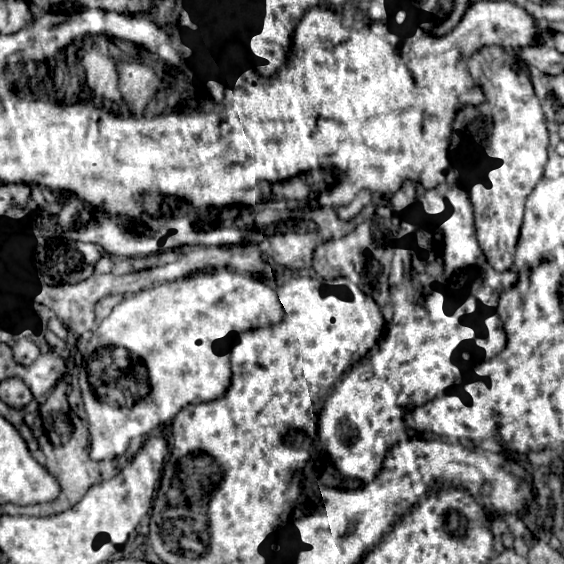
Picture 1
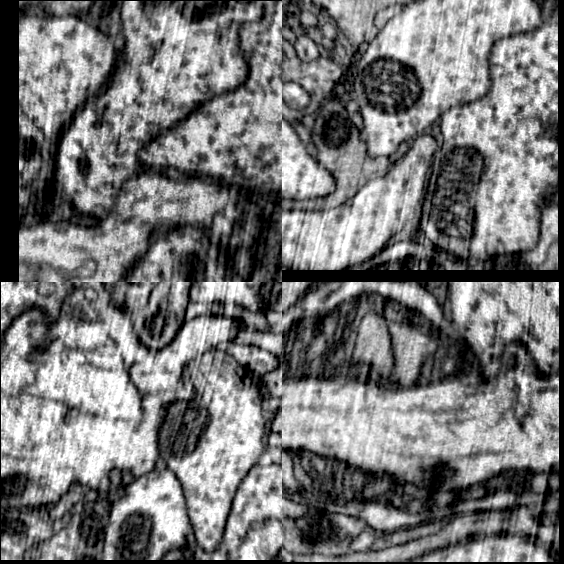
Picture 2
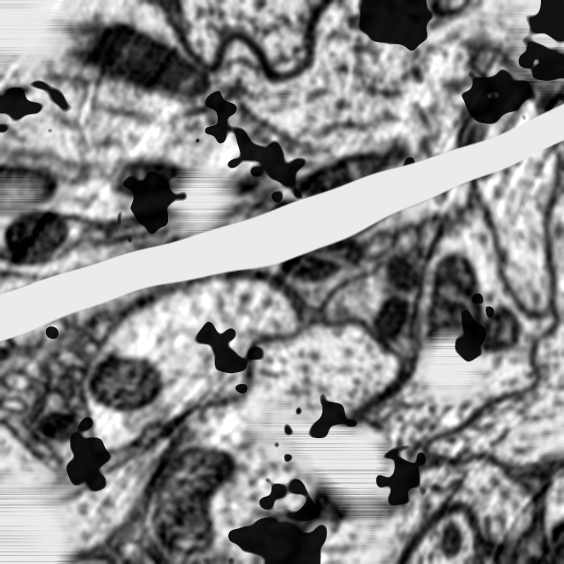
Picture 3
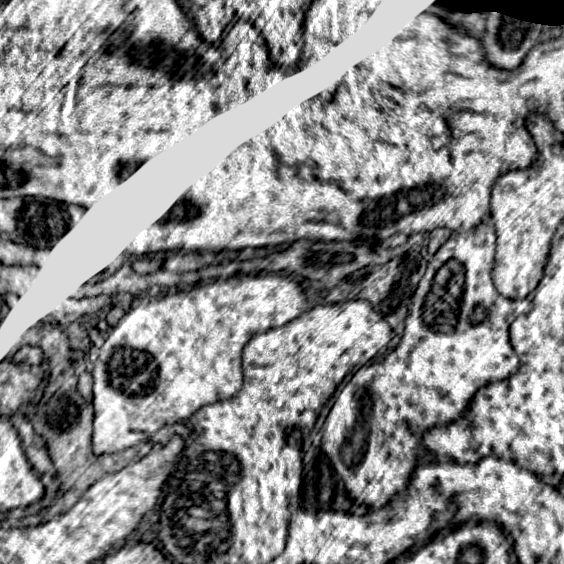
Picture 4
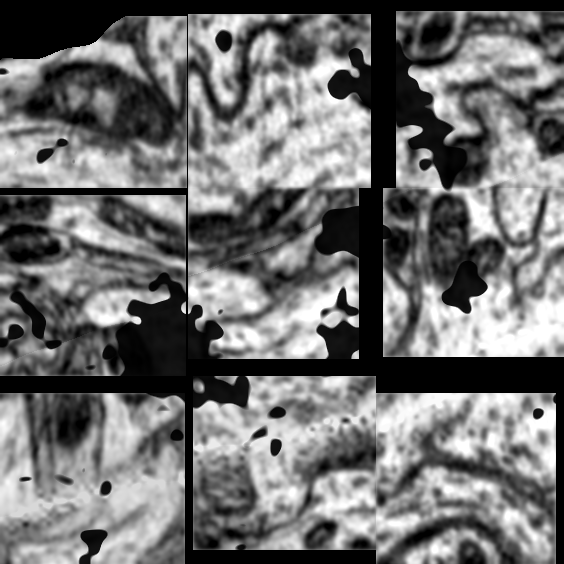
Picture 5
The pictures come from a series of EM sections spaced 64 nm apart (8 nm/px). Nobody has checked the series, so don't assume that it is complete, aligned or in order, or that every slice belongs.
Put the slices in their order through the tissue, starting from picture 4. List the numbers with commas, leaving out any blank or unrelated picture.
4, 3, 5, 1, 2

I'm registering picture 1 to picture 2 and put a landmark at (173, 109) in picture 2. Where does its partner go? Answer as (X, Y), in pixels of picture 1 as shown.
(436, 380)

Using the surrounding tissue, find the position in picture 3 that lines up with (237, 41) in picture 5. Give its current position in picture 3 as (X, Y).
(295, 23)

